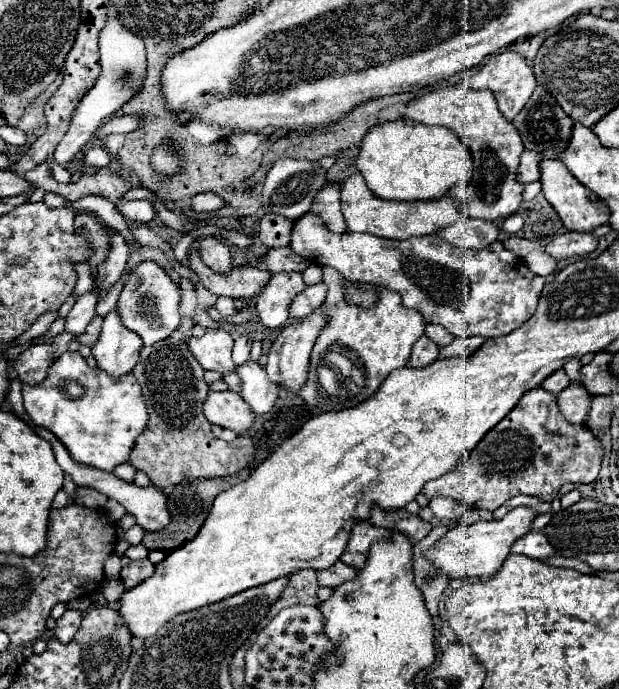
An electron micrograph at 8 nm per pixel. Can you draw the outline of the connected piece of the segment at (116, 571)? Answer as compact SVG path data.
M112 553L112 555L106 559L106 567L104 567L104 571L106 571L106 577L108 577L108 579L118 579L118 575L120 575L120 569L122 569L120 557L118 557L116 553Z

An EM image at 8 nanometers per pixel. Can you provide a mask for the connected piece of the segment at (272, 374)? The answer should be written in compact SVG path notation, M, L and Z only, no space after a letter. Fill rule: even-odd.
M318 307L314 311L314 315L308 315L304 317L300 323L292 323L288 327L284 327L280 331L280 335L276 337L270 353L268 353L268 365L266 365L266 371L268 371L268 377L270 381L278 383L280 387L286 387L290 391L298 391L304 383L306 383L306 373L308 373L308 359L310 359L310 353L312 353L312 347L316 345L316 339L320 337L322 329L328 325L328 315L324 313L322 307Z

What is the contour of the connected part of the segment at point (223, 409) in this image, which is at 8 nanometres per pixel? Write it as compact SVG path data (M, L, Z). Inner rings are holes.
M210 391L208 399L204 401L204 415L212 425L230 429L238 435L248 431L256 419L248 403L244 403L244 399L240 399L240 395L232 391Z

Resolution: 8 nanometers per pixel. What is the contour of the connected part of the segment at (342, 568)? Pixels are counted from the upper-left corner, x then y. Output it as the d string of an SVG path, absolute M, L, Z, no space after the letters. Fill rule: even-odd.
M336 561L330 569L324 569L324 571L318 571L318 583L320 587L336 587L344 581L350 581L356 577L356 569L344 565L342 561Z

